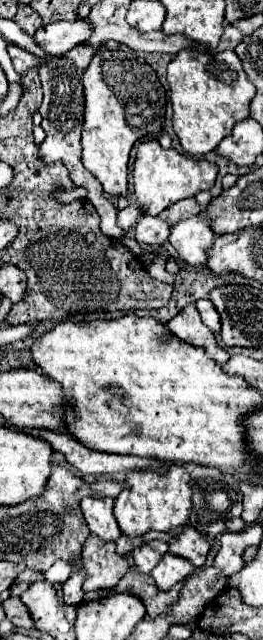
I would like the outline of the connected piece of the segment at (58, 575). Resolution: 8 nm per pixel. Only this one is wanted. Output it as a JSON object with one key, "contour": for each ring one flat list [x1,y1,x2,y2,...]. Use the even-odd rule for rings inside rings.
{"contour":[[56,561,52,565,52,569,44,573,44,579,52,581,52,583,64,583,70,577,70,573,72,573,72,569,70,569,70,565,66,561]]}

